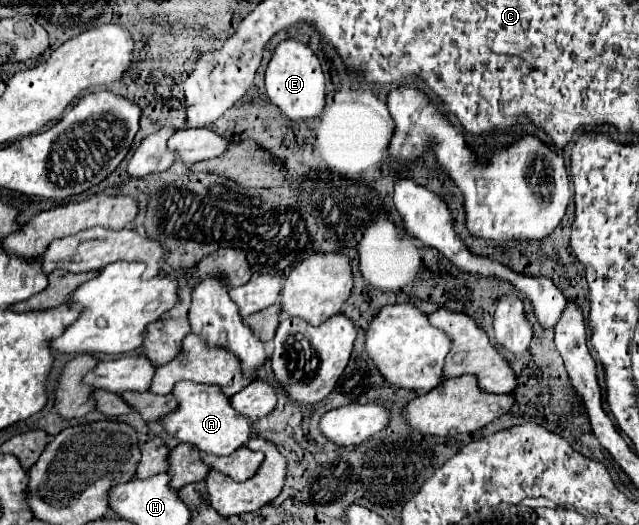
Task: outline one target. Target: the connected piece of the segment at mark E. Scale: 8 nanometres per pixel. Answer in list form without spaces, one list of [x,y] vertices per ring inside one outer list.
[[[285,39],[275,47],[275,51],[271,55],[271,61],[267,65],[267,71],[265,71],[265,87],[267,87],[267,97],[291,121],[299,121],[299,117],[311,119],[311,117],[317,117],[323,111],[325,77],[323,77],[321,63],[319,63],[317,55],[305,43],[299,43],[295,39]]]

